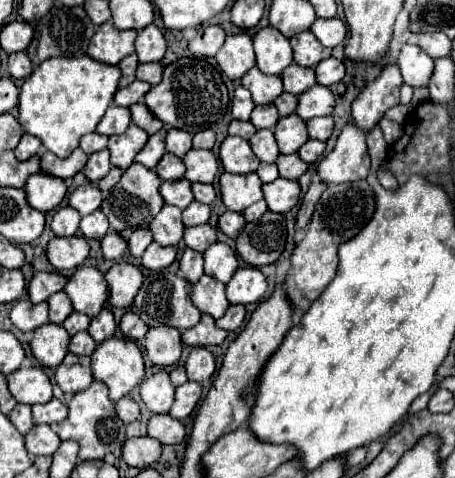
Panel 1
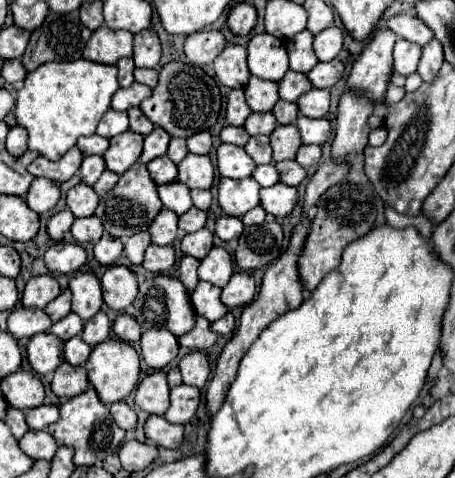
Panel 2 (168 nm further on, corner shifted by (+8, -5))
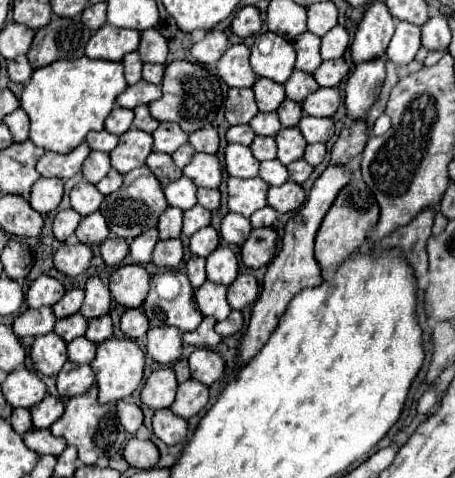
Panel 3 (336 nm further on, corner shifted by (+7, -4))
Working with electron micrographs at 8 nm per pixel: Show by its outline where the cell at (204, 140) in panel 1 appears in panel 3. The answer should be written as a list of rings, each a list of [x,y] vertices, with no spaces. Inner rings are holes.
[[[207,126],[207,128],[201,128],[193,134],[189,134],[189,144],[197,150],[197,152],[209,152],[209,154],[215,154],[217,148],[219,148],[219,136],[217,136],[217,130],[213,126]]]

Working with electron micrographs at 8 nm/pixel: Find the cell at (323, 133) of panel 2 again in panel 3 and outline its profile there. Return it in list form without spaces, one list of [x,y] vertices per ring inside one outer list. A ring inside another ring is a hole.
[[[307,114],[301,116],[299,130],[309,144],[327,142],[335,134],[333,118],[313,118],[313,116],[307,116]]]

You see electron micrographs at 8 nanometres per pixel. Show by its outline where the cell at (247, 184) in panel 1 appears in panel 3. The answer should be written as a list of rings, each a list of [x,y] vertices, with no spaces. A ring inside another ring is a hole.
[[[229,178],[227,180],[227,192],[229,192],[229,210],[251,216],[255,210],[263,208],[267,204],[267,184],[261,178]]]

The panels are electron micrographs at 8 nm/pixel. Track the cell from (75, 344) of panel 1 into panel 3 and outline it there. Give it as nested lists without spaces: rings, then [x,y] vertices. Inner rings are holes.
[[[85,336],[75,338],[67,344],[67,356],[75,364],[89,364],[95,358],[95,350],[97,350],[97,344],[89,342]]]

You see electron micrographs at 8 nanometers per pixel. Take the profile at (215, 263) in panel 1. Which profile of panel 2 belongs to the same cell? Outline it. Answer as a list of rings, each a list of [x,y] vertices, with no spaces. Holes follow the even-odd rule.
[[[212,247],[212,251],[200,261],[198,267],[198,277],[202,281],[214,283],[216,287],[226,287],[232,273],[234,273],[232,257],[222,247]]]

